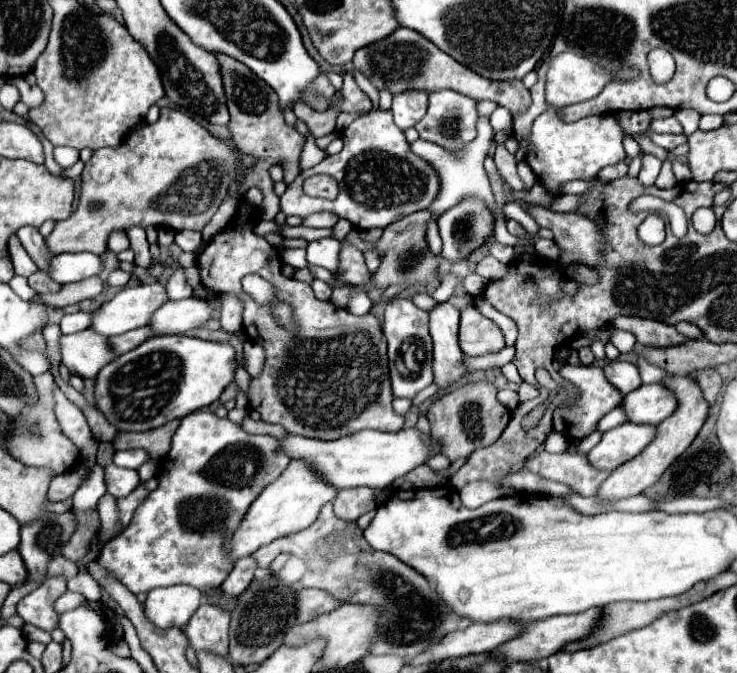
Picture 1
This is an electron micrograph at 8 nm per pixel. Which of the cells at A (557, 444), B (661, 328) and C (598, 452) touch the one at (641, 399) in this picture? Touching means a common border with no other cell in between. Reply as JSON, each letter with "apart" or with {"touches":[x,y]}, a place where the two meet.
{"A":"apart","B":"apart","C":{"touches":[641,422]}}

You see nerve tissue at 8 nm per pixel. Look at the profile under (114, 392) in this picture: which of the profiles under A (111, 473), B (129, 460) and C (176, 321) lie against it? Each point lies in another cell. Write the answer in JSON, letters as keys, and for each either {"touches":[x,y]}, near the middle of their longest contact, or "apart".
{"A":"apart","B":"apart","C":{"touches":[170,334]}}

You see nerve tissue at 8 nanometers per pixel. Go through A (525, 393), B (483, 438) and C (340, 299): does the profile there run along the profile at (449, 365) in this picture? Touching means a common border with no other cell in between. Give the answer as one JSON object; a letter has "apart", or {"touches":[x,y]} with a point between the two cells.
{"A":"apart","B":{"touches":[451,387]},"C":"apart"}

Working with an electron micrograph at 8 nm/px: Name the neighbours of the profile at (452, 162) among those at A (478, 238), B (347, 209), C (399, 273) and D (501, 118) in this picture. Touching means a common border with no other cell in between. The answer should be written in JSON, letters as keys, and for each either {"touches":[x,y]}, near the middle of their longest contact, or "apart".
{"A":{"touches":[473,198]},"B":{"touches":[431,168]},"C":{"touches":[430,212]},"D":{"touches":[491,125]}}

